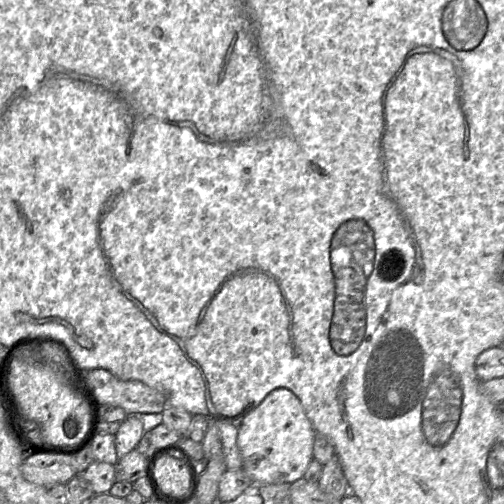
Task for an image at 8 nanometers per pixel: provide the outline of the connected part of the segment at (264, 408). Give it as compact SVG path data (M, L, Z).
M277 388L242 420L237 446L242 469L256 485L292 484L301 479L313 460L316 432L297 396L286 388Z

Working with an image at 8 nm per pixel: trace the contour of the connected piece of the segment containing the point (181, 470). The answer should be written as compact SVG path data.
M165 451L155 463L154 476L164 493L182 496L190 487L191 465L183 456Z

